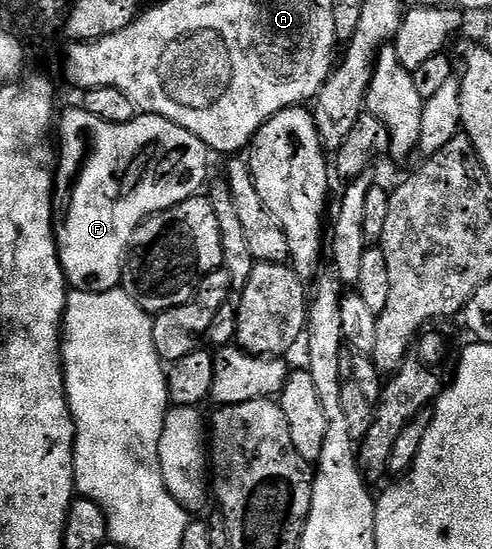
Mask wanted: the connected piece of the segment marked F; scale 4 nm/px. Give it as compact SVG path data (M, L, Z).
M74 107L60 114L55 125L55 208L53 235L66 282L79 293L106 293L118 288L133 232L141 222L200 194L209 177L211 150L171 119L141 113L127 123L107 123Z

